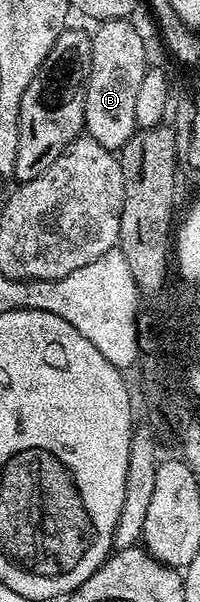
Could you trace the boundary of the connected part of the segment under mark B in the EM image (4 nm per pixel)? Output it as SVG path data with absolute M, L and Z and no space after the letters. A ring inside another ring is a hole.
M110 18L97 26L100 27L92 34L88 83L84 85L84 130L87 137L98 140L98 144L102 144L107 150L119 152L126 140L130 140L130 136L134 136L138 129L134 108L138 105L138 88L142 85L142 76L149 65L148 50L144 47L144 38L140 35L139 28L128 18Z

